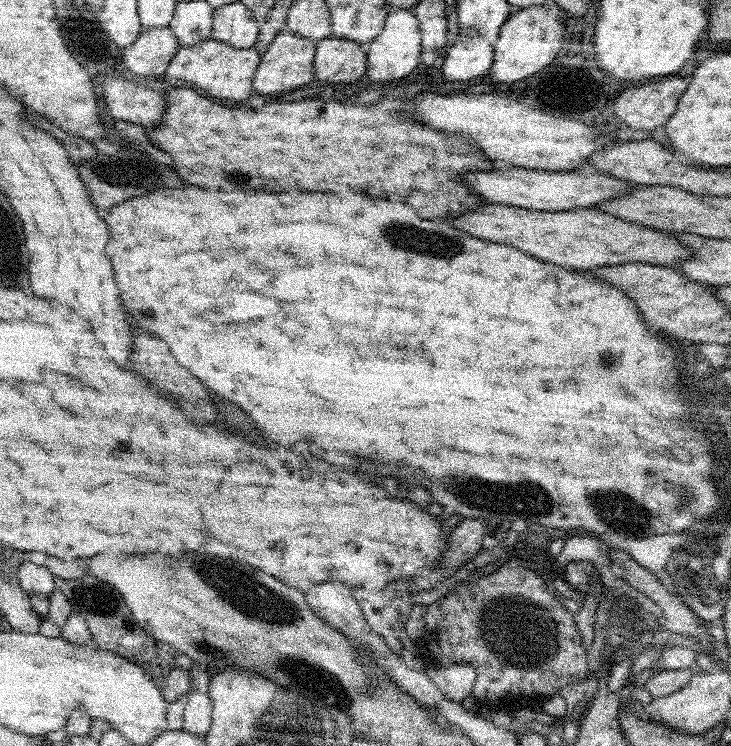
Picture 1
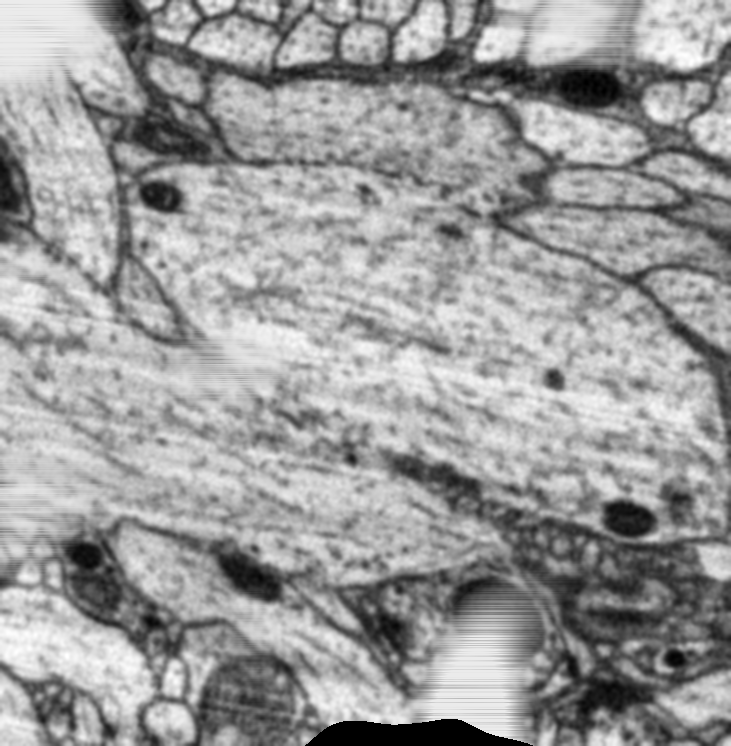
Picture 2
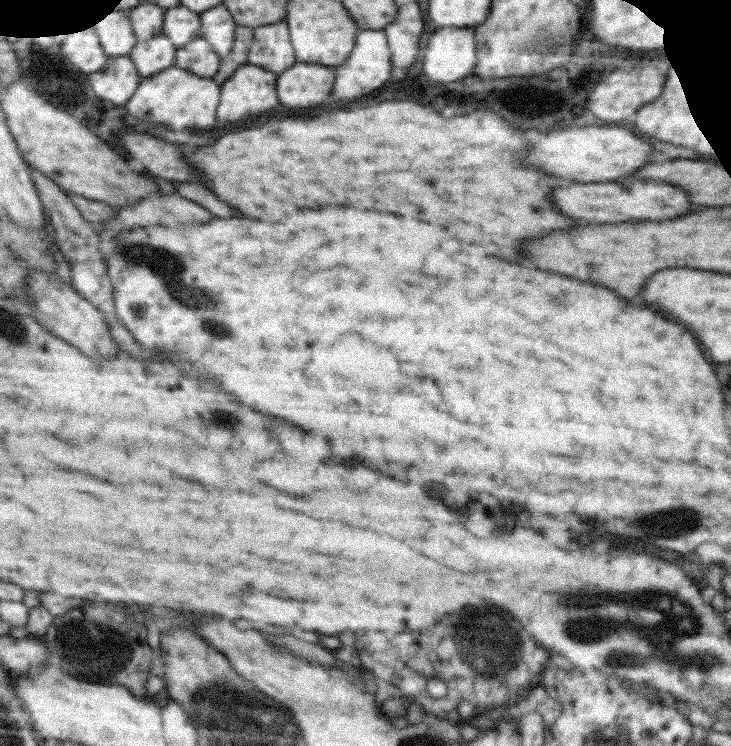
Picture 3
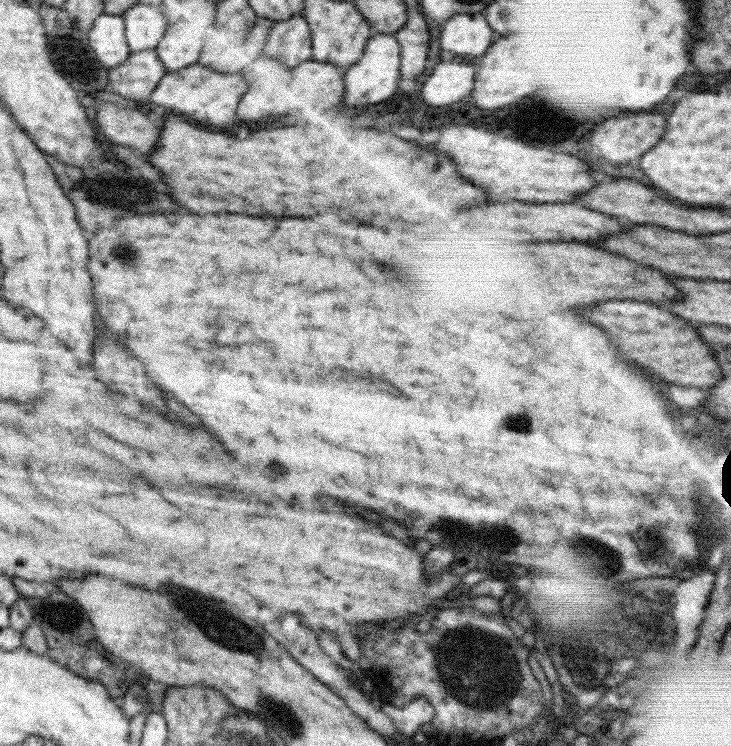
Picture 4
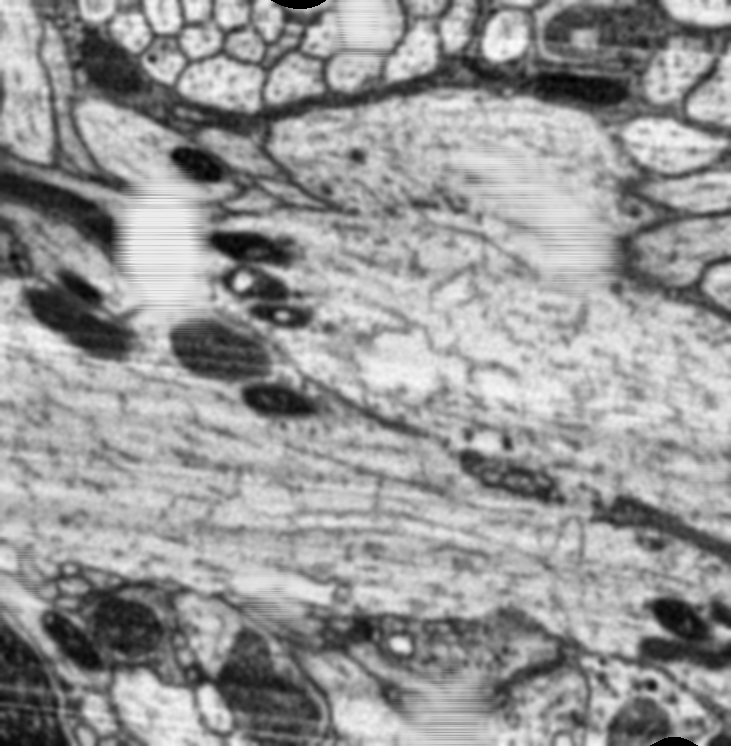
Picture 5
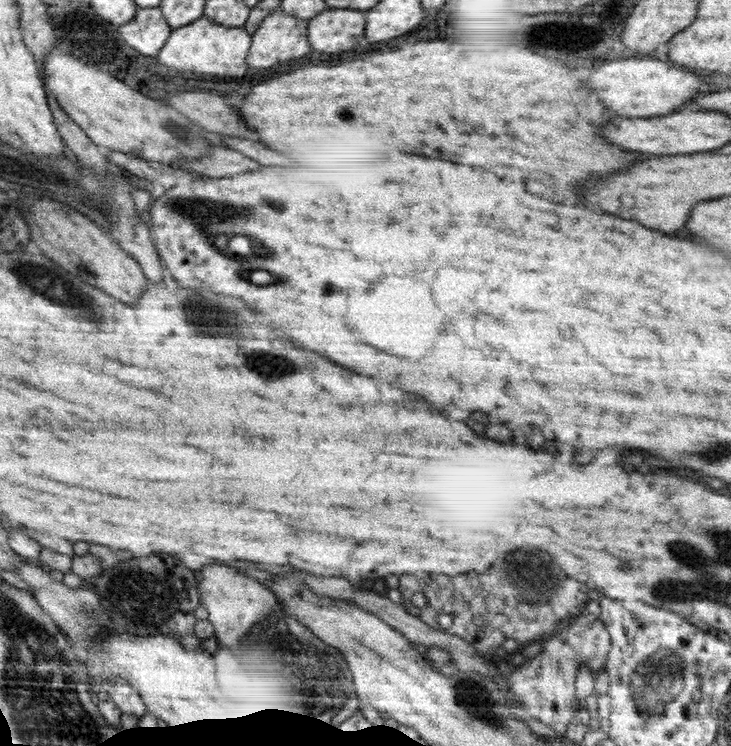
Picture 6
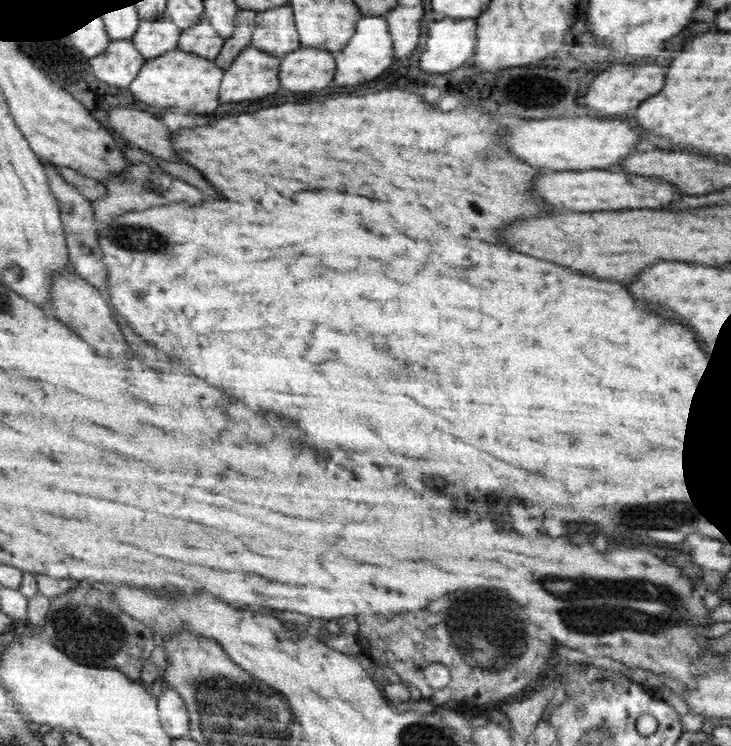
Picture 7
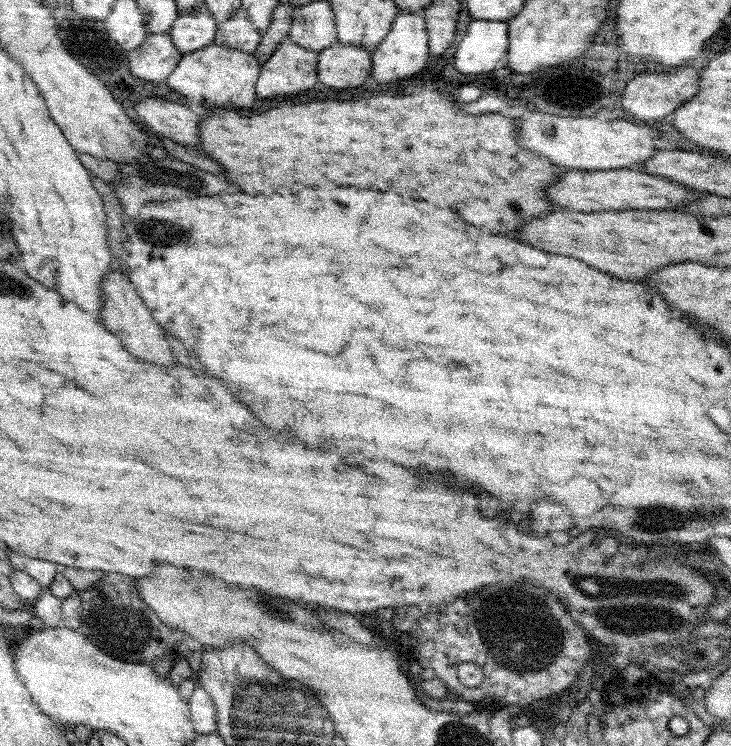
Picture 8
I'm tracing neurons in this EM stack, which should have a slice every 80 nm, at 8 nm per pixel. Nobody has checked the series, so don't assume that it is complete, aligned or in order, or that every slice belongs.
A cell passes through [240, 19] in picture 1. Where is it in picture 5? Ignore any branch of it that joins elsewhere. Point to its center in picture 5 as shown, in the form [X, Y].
[245, 44]

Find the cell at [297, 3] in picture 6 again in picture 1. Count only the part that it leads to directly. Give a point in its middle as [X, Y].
[309, 16]

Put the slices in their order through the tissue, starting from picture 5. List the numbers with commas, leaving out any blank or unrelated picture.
5, 6, 3, 7, 8, 2, 4, 1

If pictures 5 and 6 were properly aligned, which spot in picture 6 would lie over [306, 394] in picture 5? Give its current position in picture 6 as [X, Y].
[310, 357]

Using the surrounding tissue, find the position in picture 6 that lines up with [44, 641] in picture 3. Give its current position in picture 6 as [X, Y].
[91, 594]

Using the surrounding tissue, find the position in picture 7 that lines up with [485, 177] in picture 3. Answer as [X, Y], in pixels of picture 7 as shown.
[488, 165]

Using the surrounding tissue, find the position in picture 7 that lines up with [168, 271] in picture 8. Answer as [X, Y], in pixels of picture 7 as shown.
[131, 276]

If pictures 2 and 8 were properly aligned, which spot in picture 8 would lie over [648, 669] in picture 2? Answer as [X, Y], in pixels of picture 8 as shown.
[673, 667]

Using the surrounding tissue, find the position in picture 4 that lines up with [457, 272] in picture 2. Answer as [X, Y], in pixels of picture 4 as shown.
[428, 319]

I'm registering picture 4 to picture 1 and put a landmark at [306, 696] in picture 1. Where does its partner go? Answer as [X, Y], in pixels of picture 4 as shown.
[262, 723]

